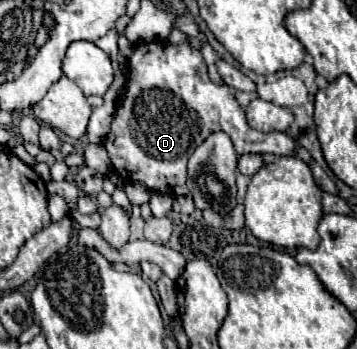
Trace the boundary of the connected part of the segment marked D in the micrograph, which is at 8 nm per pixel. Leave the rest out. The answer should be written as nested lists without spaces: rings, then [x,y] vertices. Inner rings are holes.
[[[150,42],[134,46],[128,58],[130,76],[126,88],[116,100],[116,112],[104,148],[118,176],[130,182],[142,182],[152,192],[162,192],[172,198],[186,196],[186,160],[192,152],[192,132],[226,130],[238,154],[276,154],[292,156],[298,150],[294,138],[284,132],[264,134],[248,126],[244,110],[236,102],[232,90],[214,84],[208,78],[208,68],[198,50],[190,50],[186,42],[170,44]]]

